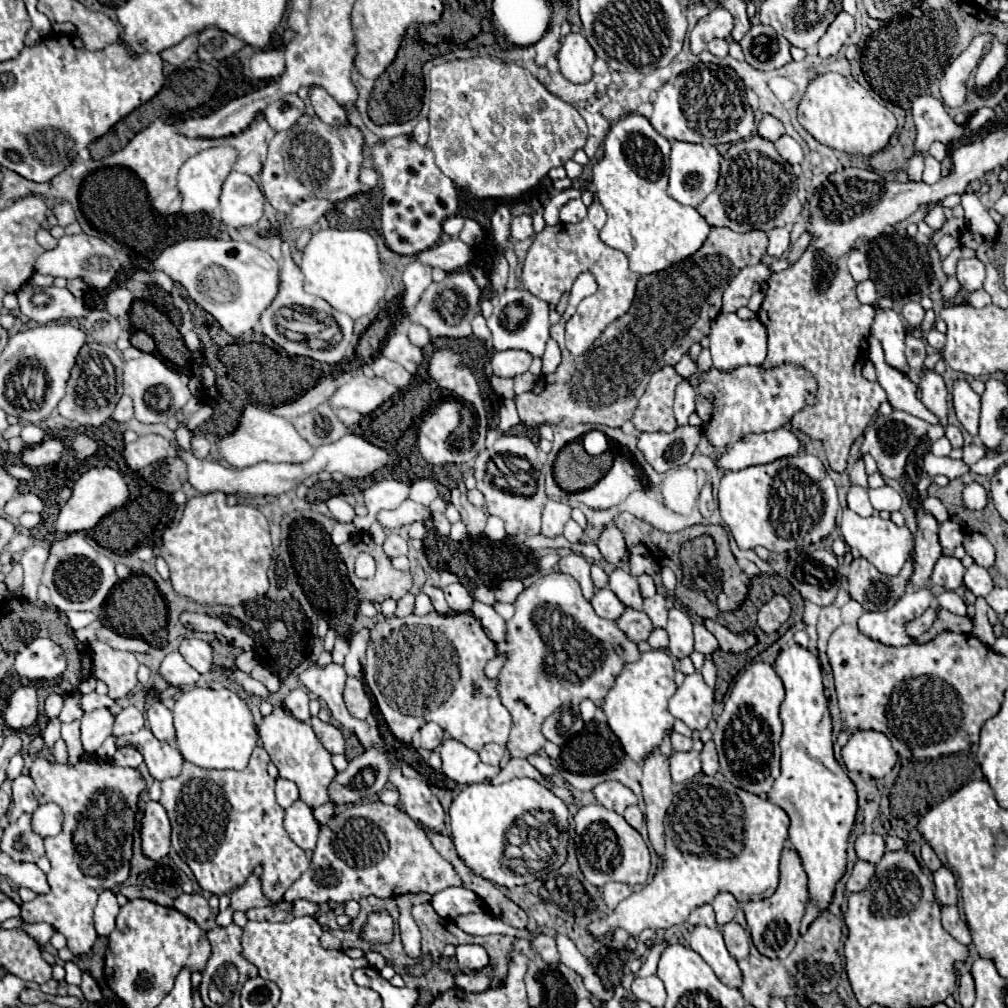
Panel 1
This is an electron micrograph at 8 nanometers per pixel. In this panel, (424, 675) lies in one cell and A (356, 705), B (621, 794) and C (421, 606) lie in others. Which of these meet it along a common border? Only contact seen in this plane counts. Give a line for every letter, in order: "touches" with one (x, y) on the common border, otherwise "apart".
A: touches (366, 688)
B: apart
C: touches (423, 615)

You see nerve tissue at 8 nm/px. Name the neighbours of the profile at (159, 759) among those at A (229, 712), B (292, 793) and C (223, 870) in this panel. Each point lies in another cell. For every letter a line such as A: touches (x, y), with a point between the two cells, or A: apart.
A: touches (179, 751)
B: apart
C: touches (175, 775)

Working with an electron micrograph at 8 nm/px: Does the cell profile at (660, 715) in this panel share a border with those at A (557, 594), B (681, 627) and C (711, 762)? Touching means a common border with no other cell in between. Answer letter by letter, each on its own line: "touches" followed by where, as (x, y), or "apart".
A: touches (619, 674)
B: touches (670, 655)
C: apart

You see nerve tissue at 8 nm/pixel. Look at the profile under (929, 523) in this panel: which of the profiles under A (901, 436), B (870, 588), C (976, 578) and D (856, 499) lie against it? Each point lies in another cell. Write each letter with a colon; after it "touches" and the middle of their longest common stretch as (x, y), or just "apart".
A: apart
B: touches (912, 572)
C: apart
D: apart

